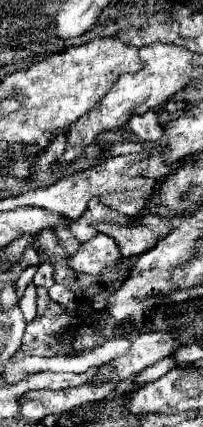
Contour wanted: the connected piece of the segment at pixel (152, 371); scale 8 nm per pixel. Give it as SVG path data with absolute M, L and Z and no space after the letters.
M163 357L161 361L157 361L155 365L151 365L151 367L147 367L147 369L143 369L143 373L139 373L137 377L135 377L135 381L133 383L139 383L141 387L145 385L145 383L149 383L149 381L155 381L155 379L159 379L159 377L163 377L169 369L173 369L173 367L177 367L177 361L173 359L173 357Z

